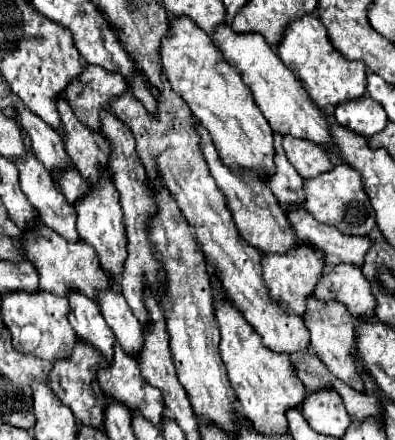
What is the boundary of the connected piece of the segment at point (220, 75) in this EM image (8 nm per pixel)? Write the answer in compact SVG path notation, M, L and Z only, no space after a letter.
M167 16L169 34L161 38L161 62L173 90L187 102L193 116L209 130L221 160L233 168L249 168L259 178L273 172L273 136L271 126L261 118L251 90L243 84L239 72L227 64L211 42L209 34L197 30L189 18Z

